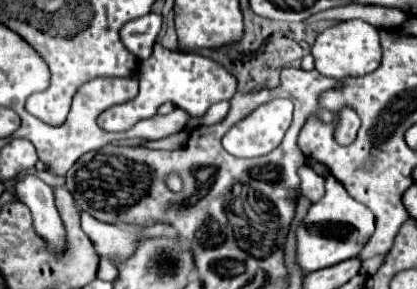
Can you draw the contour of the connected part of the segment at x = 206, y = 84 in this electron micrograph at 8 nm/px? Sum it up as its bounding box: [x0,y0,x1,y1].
[97,45,237,131]

